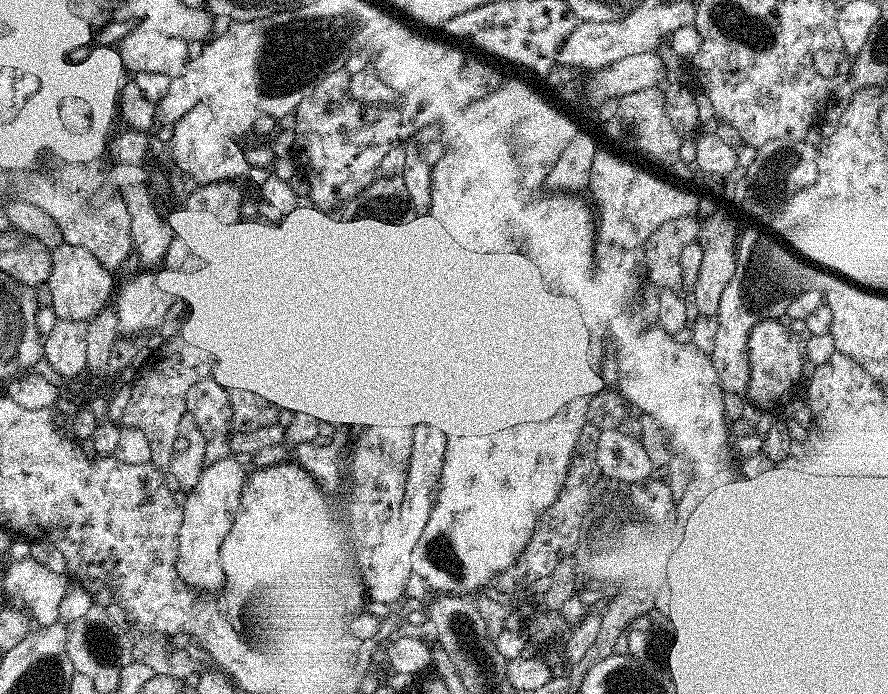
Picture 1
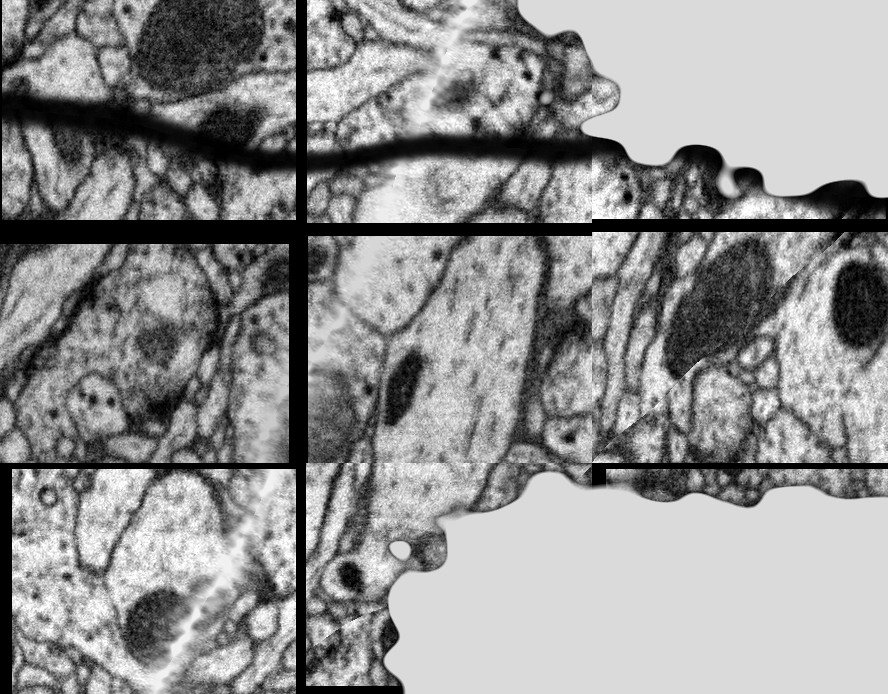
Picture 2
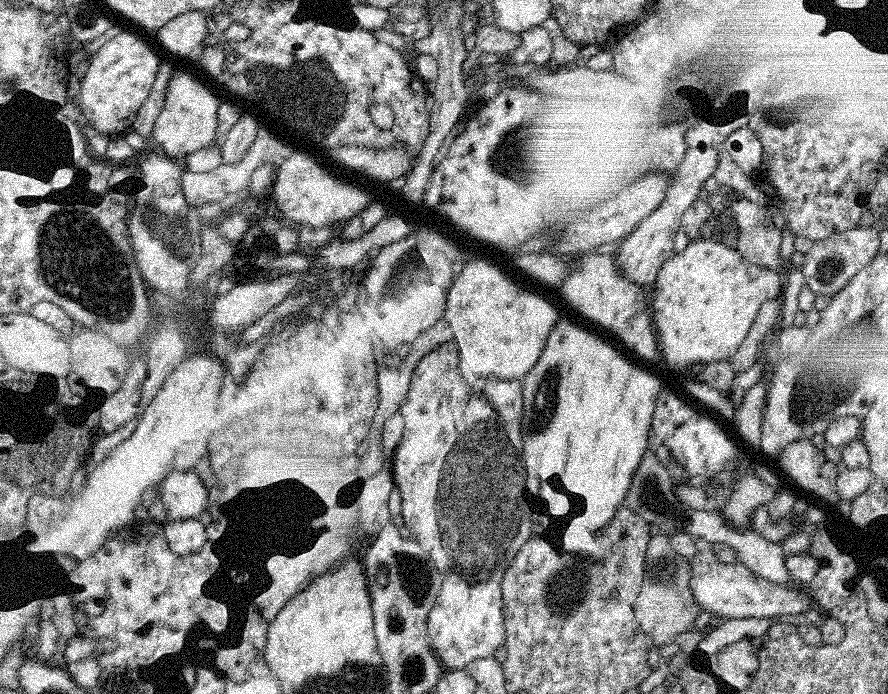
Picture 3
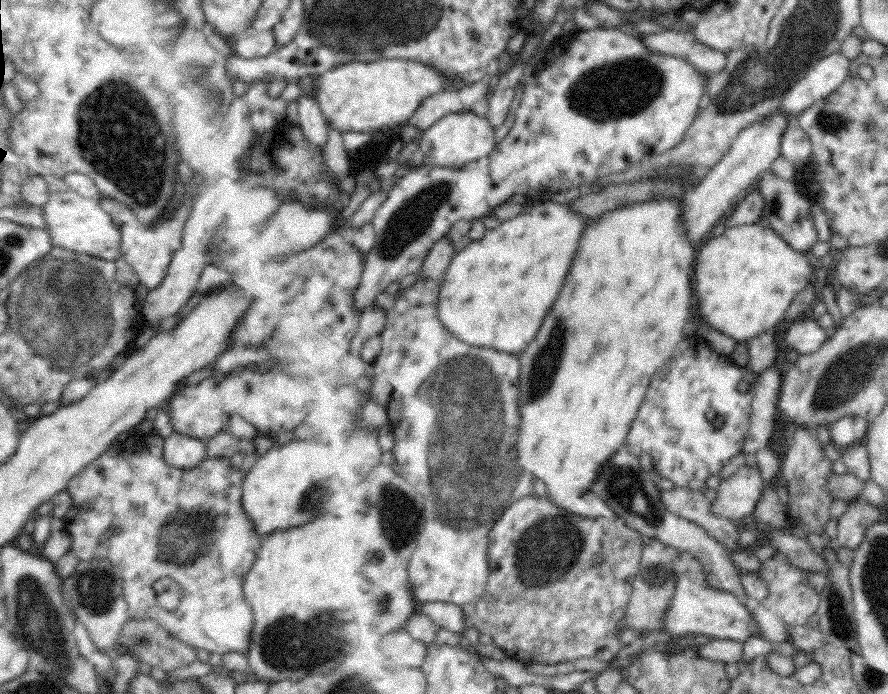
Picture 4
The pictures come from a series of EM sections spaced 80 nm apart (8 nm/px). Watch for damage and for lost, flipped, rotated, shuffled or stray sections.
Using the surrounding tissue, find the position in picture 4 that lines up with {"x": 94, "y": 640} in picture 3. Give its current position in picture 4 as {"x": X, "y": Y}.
{"x": 78, "y": 539}

